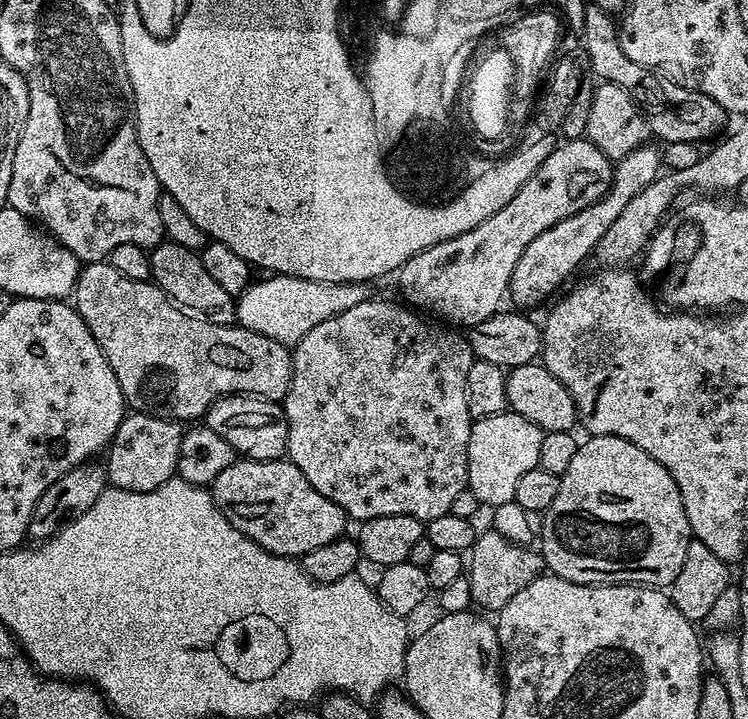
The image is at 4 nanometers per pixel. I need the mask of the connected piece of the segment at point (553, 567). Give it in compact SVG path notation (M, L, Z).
M589 435L587 439L577 447L574 459L560 477L554 502L542 516L544 529L538 532L538 551L547 571L579 584L643 584L658 589L671 586L694 538L674 478L662 462L650 458L646 450L626 442L626 438Z

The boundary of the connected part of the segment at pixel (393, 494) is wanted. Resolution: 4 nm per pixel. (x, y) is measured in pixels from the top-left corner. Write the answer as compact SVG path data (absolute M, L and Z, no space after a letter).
M375 298L358 302L358 306L342 310L342 314L326 318L326 322L318 322L318 326L314 326L314 330L310 330L306 338L294 345L292 352L292 381L282 401L284 417L288 423L287 459L291 460L294 466L298 466L302 474L306 474L306 482L310 482L310 486L314 486L318 494L326 494L326 498L338 505L352 522L394 514L413 516L425 522L442 518L452 511L457 494L462 494L462 490L468 487L468 443L473 418L470 406L466 406L466 374L470 374L474 359L472 348L459 331L439 323L427 324L423 315L417 314L403 303L400 304L391 304L388 300Z

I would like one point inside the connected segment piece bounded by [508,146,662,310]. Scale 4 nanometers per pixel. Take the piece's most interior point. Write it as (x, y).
(552, 256)

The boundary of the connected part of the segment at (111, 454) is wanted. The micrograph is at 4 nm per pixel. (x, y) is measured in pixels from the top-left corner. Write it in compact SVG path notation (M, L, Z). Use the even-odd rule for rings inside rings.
M145 412L125 415L106 452L109 485L131 492L158 490L158 486L173 479L177 473L183 433L183 427L175 420L158 418Z

